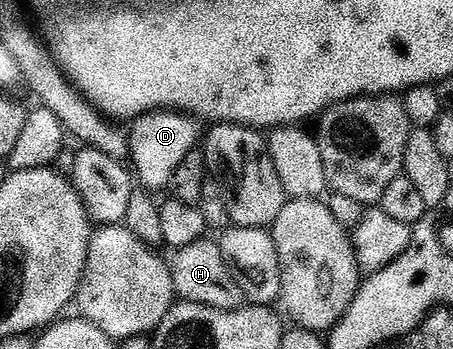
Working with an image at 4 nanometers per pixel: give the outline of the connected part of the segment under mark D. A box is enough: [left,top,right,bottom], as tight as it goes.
[128,110,202,190]

